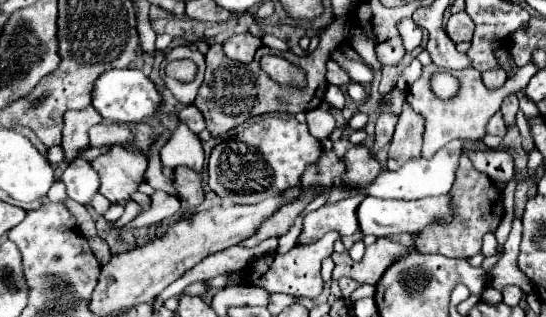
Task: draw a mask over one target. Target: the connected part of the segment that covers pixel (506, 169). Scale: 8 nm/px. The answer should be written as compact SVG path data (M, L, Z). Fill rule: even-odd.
M485 150L485 152L467 152L467 154L473 166L495 182L509 182L515 176L513 158L505 150Z

